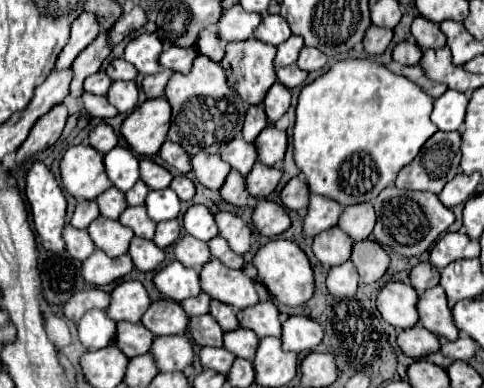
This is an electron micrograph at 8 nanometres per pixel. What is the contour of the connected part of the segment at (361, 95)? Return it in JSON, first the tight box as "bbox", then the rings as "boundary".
{"bbox":[292,59,438,207],"boundary":[[[344,59],[332,65],[322,77],[304,85],[298,95],[292,149],[298,169],[306,175],[310,193],[338,201],[342,207],[374,201],[382,189],[394,183],[398,171],[408,165],[420,147],[438,131],[430,121],[432,97],[416,83],[388,71],[370,59]]]}

